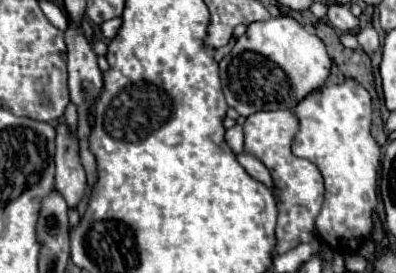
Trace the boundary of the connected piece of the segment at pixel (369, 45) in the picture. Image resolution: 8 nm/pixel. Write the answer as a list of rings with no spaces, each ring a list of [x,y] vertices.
[[[371,25],[359,29],[355,35],[357,35],[357,41],[359,41],[359,45],[361,45],[363,51],[367,51],[369,55],[373,51],[377,51],[377,47],[379,47],[379,35],[377,35],[377,31]]]

